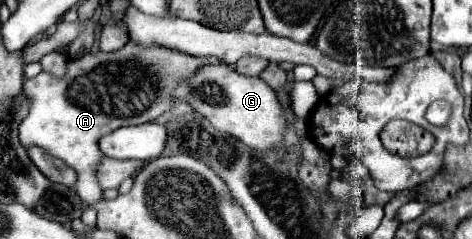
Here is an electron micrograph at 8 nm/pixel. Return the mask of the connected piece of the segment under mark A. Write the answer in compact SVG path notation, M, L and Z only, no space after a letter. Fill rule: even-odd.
M129 41L121 49L113 53L103 53L103 51L91 51L85 53L83 57L69 59L67 61L67 73L63 77L55 77L51 73L39 73L33 79L25 79L23 83L23 93L29 99L29 115L23 119L19 125L19 141L23 147L39 145L53 157L63 159L67 165L71 165L77 175L79 175L79 197L87 201L89 205L97 203L103 199L103 191L97 183L97 165L103 159L103 153L99 149L99 139L119 127L125 125L141 125L155 121L161 117L165 111L171 109L171 91L179 85L179 81L193 77L203 65L207 65L207 59L193 57L175 49L159 47L159 45L149 45L143 47L135 41ZM115 107L125 107L125 113L115 111Z

